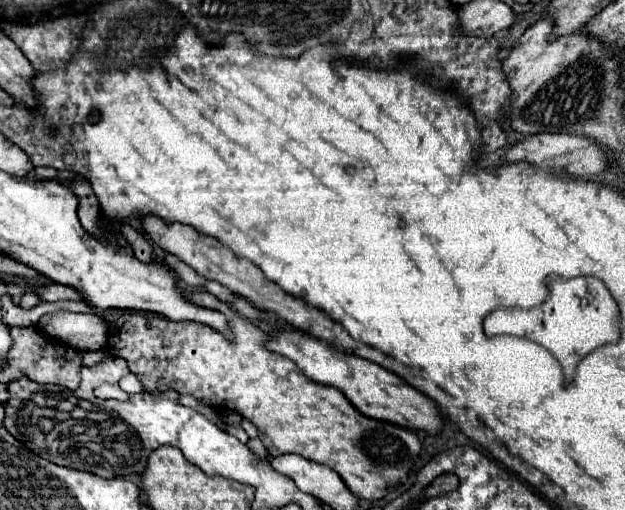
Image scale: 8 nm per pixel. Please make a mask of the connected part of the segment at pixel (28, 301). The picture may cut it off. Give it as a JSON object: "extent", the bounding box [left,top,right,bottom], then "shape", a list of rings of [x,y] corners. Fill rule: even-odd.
{"extent":[19,290,41,310],"shape":[[[27,290],[25,296],[21,296],[21,300],[19,300],[19,308],[23,308],[23,310],[31,310],[31,308],[37,306],[39,302],[41,302],[39,294],[35,294],[35,290]]]}

